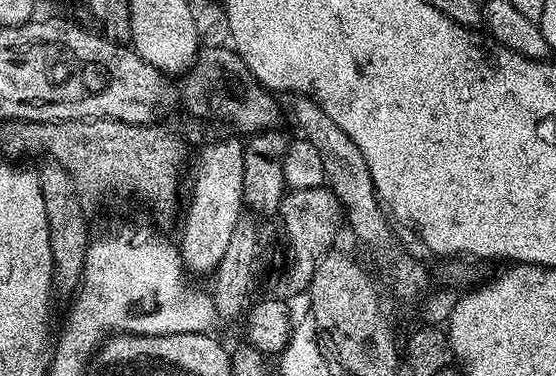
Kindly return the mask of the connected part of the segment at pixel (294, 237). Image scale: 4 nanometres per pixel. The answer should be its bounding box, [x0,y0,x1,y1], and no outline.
[272,185,344,301]

